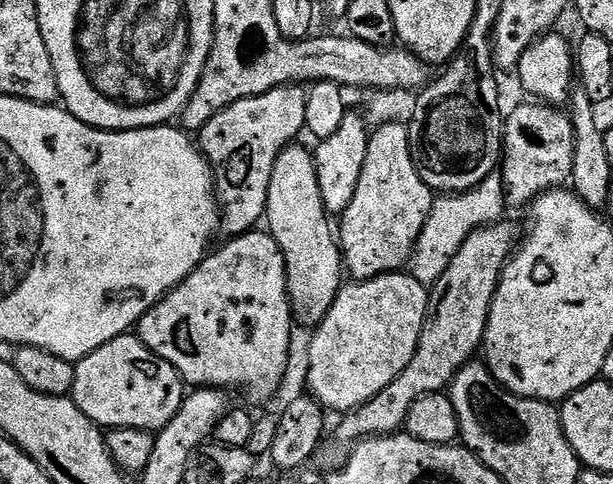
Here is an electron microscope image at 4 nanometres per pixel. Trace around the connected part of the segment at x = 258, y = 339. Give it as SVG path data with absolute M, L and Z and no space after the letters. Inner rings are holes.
M259 231L245 232L228 239L224 248L216 247L203 257L181 284L157 301L139 320L139 341L173 365L188 385L220 390L240 388L251 400L267 400L283 384L283 375L291 360L293 325L291 296L287 292L287 267L281 246L277 246L270 231Z

